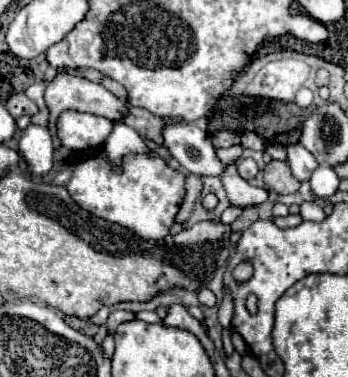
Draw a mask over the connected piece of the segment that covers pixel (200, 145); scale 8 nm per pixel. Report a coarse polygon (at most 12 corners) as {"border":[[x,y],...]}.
{"border":[[168,123],[170,155],[194,175],[220,177],[226,165],[194,123]]}

